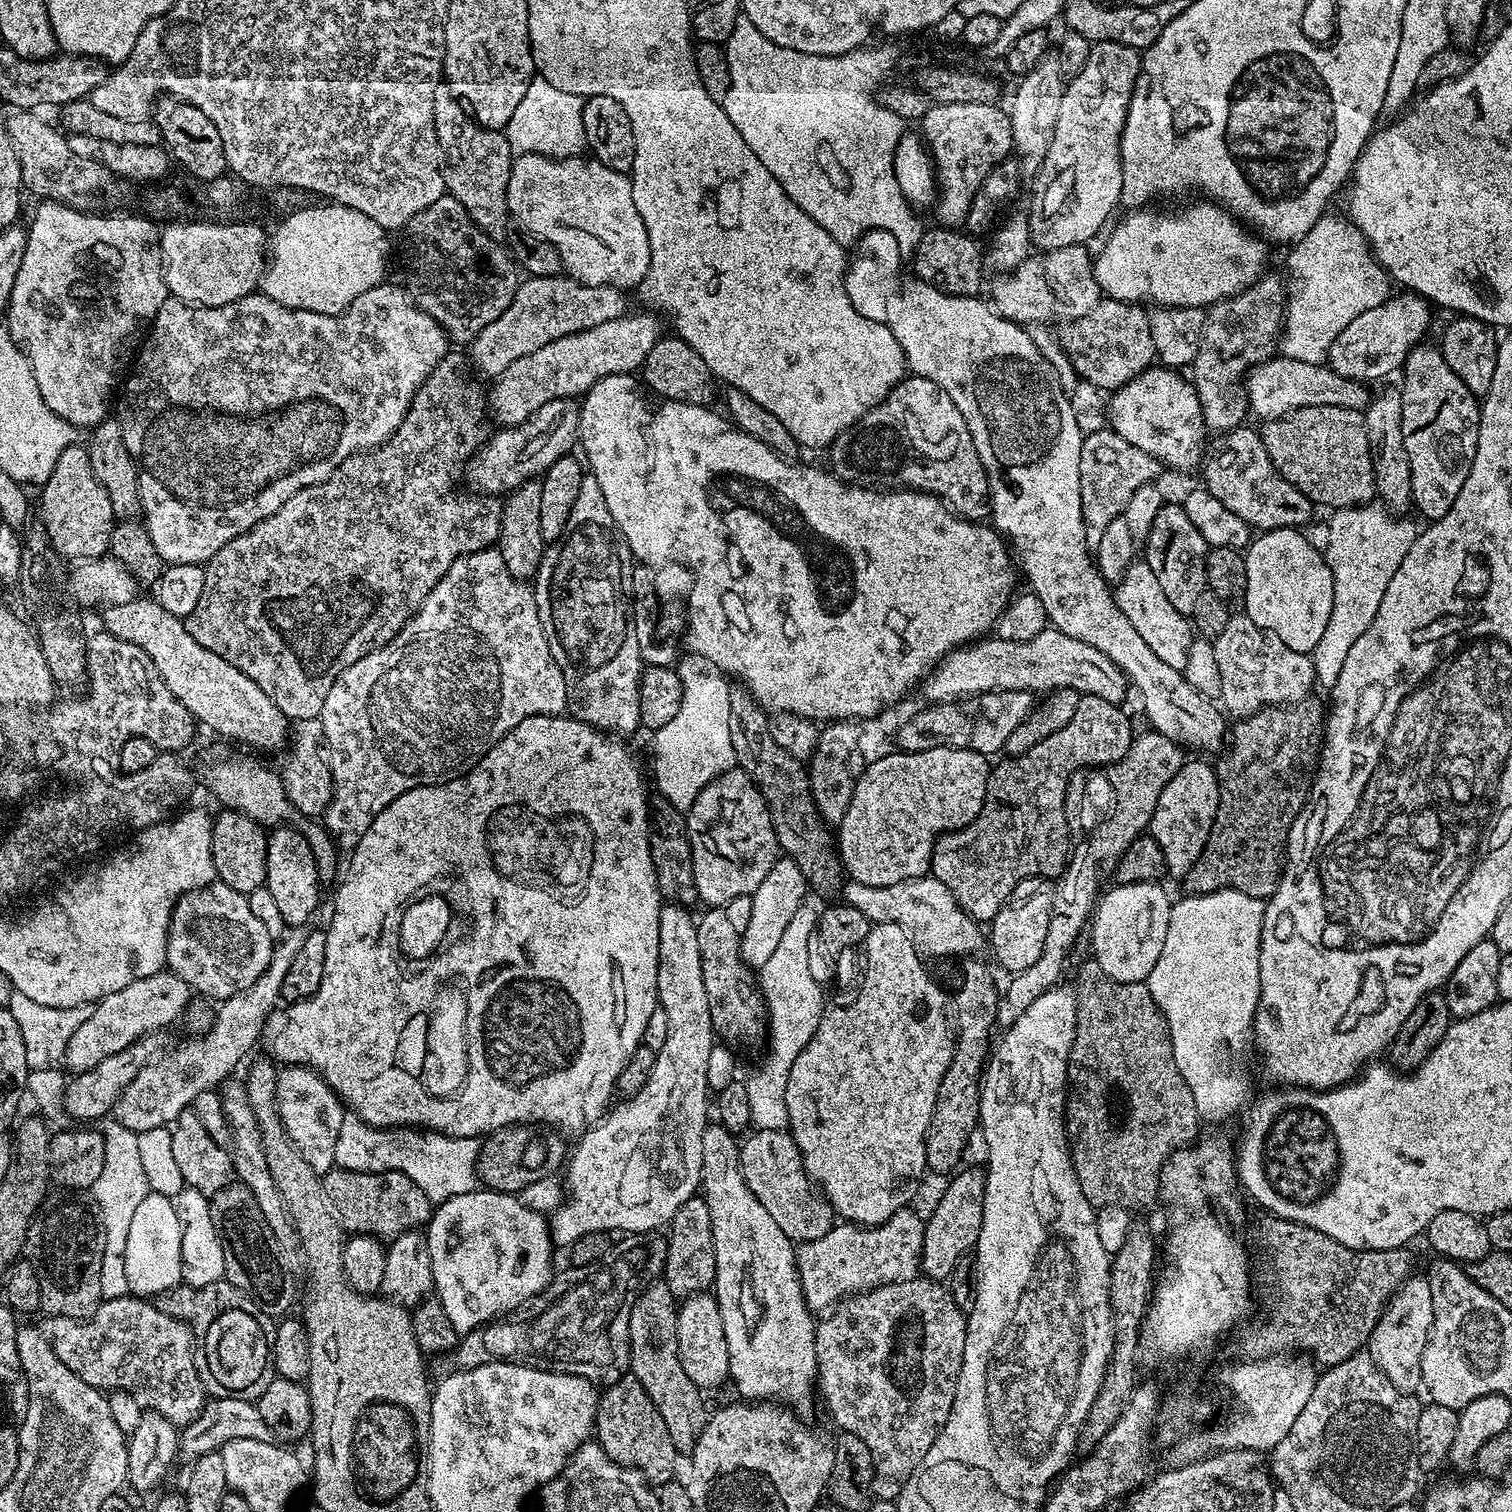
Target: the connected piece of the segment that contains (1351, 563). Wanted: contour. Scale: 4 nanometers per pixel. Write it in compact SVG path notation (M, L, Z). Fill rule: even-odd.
M1365 502L1354 508L1337 508L1328 520L1328 545L1323 545L1324 561L1330 566L1334 578L1334 606L1330 610L1330 622L1318 646L1310 653L1316 671L1316 684L1330 690L1342 674L1342 666L1350 655L1350 646L1366 634L1378 606L1390 586L1390 578L1406 550L1416 541L1418 528L1408 518L1397 518L1383 503Z

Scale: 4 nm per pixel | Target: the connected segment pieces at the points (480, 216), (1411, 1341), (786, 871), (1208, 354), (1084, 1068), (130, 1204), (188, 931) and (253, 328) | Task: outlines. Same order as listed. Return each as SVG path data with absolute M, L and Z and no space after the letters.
M442 82L434 90L434 130L444 155L444 187L470 214L470 218L491 240L503 241L510 227L506 190L514 153L503 131L484 128L465 110L460 99Z
M1416 1274L1405 1280L1404 1285L1393 1294L1381 1311L1372 1331L1372 1338L1366 1345L1366 1351L1380 1373L1405 1394L1415 1393L1415 1388L1421 1387L1422 1354L1428 1345L1428 1335L1434 1320L1434 1302L1430 1286L1427 1279L1423 1275L1420 1276Z
M781 855L774 862L770 874L762 878L758 890L754 890L751 894L750 922L747 923L740 943L740 953L749 968L759 970L766 966L770 954L774 954L778 941L786 930L786 925L794 919L798 906L805 904L809 896L808 879L796 865L796 861L791 856Z
M1268 274L1244 292L1222 299L1207 309L1202 326L1202 346L1190 365L1190 372L1204 411L1204 426L1209 433L1227 434L1245 423L1244 412L1246 416L1250 400L1241 387L1242 378L1277 355L1285 307L1285 282Z
M1088 958L1076 976L1074 991L1076 994L1076 1033L1068 1059L1064 1123L1076 1177L1082 1186L1082 1194L1086 1194L1086 1202L1090 1202L1092 1208L1097 1210L1106 1206L1122 1206L1129 1210L1148 1208L1160 1196L1160 1180L1164 1163L1174 1155L1176 1149L1189 1147L1197 1139L1196 1131L1202 1127L1200 1115L1194 1106L1194 1094L1190 1094L1190 1086L1186 1086L1186 1078L1182 1078L1182 1074L1178 1070L1178 1062L1174 1062L1168 1019L1164 1017L1164 1011L1154 1002L1147 983L1118 982L1114 978L1110 978L1110 974L1106 974L1106 970L1102 970L1102 966L1098 966L1098 962L1094 958Z
M104 1118L99 1121L99 1131L104 1138L104 1157L102 1174L92 1183L91 1199L98 1213L100 1227L104 1229L104 1253L102 1254L102 1294L104 1300L113 1300L129 1295L126 1282L126 1238L130 1235L130 1221L142 1198L150 1191L146 1182L146 1170L142 1170L142 1157L138 1150L138 1135L126 1130L115 1118Z
M213 882L186 893L174 904L172 920L169 922L166 968L182 978L182 982L189 984L199 995L201 992L204 995L201 997L213 996L213 1001L219 1002L254 986L254 982L262 978L266 966L270 966L272 961L273 947L274 938L266 934L266 926L262 926L262 922L258 922L256 915L250 911L247 895L230 890L230 886L225 884Z
M385 282L374 286L370 290L366 290L366 294L358 294L358 298L354 298L354 302L350 302L350 306L339 316L331 316L330 314L318 314L310 310L302 310L301 308L287 308L278 302L274 302L274 298L263 294L253 294L244 296L240 300L234 302L226 302L226 306L214 306L213 308L201 308L194 304L187 304L175 298L169 298L162 302L162 310L158 310L158 314L152 319L152 323L146 333L146 339L143 341L142 347L139 349L138 355L134 360L134 367L131 369L132 377L128 380L128 405L124 408L124 416L122 415L122 423L124 426L124 444L130 450L130 454L136 460L138 469L138 483L140 486L140 508L142 509L142 523L148 529L154 550L158 550L160 559L168 564L199 564L207 565L214 554L218 554L218 550L222 550L222 546L226 546L234 538L238 538L243 532L248 532L258 521L264 517L274 514L284 503L286 498L290 498L294 494L298 494L298 490L302 490L306 486L314 486L320 484L323 480L328 480L330 474L334 474L334 470L338 470L338 466L346 458L350 458L356 452L377 448L384 440L388 440L394 434L394 430L398 428L402 422L402 418L406 418L406 410L410 406L410 402L414 398L414 394L426 382L426 378L440 364L440 361L450 352L450 341L448 333L444 327L438 322L434 322L434 318L430 318L430 314L426 314L412 301L412 296L408 292L407 287L401 286L399 283L391 284Z

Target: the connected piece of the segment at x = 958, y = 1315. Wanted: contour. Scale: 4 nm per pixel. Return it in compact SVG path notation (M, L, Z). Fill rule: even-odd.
M927 1278L914 1280L895 1280L892 1284L880 1284L876 1288L869 1288L867 1292L857 1292L845 1296L835 1305L816 1325L816 1374L818 1377L818 1392L824 1395L824 1404L832 1415L835 1426L841 1432L858 1434L866 1447L870 1449L872 1469L872 1494L878 1500L895 1500L899 1498L905 1482L916 1472L917 1466L926 1458L926 1450L938 1438L942 1426L946 1426L946 1418L950 1418L950 1410L954 1406L954 1390L962 1370L962 1354L966 1350L966 1326L968 1317L954 1302L951 1291L941 1281Z

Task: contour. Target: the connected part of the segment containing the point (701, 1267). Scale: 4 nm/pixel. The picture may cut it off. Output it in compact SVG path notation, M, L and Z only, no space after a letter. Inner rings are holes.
M703 1195L692 1196L678 1208L667 1229L666 1239L668 1253L662 1280L672 1291L672 1295L677 1298L687 1298L698 1292L708 1292L716 1283L716 1255L714 1230L710 1222L710 1206L706 1206Z

